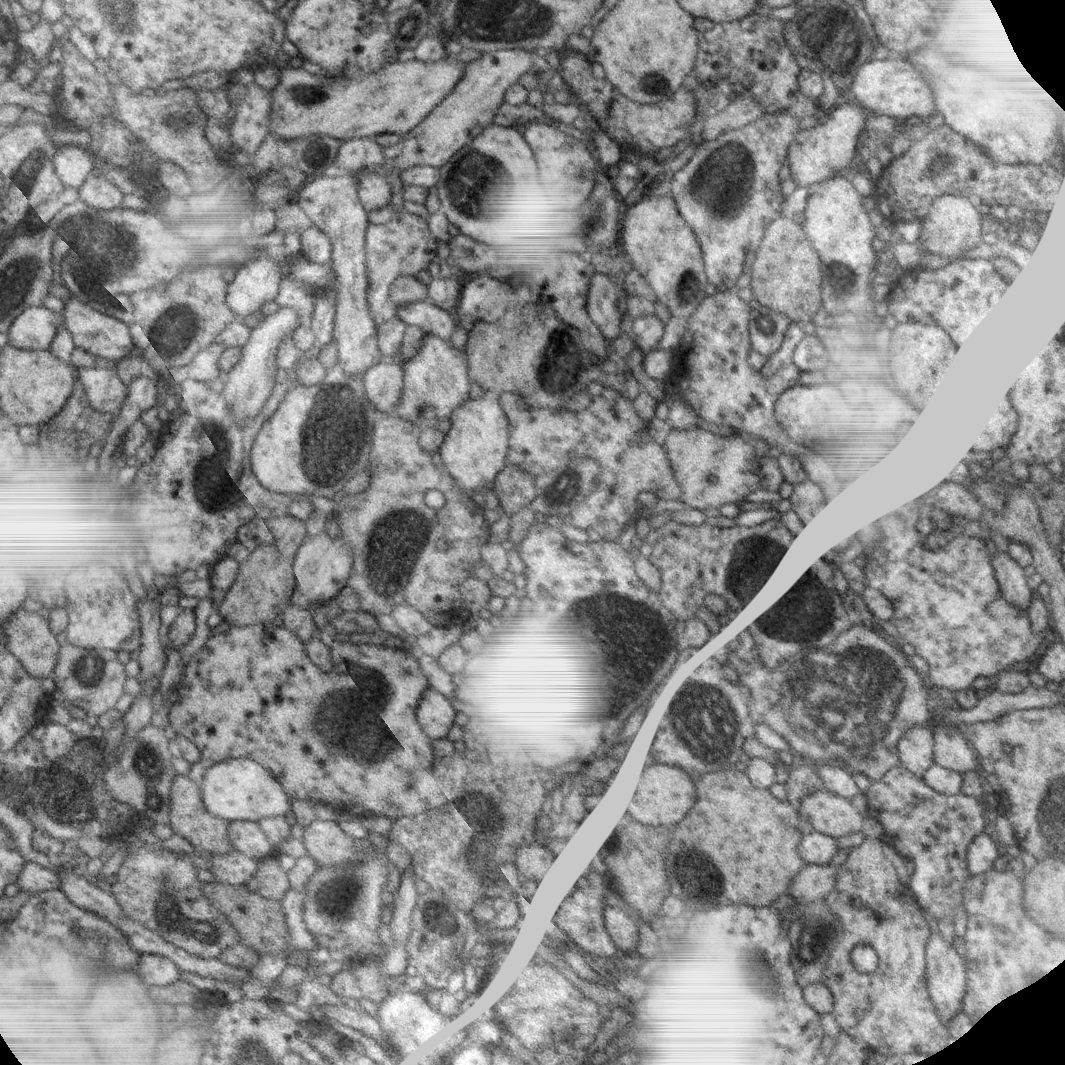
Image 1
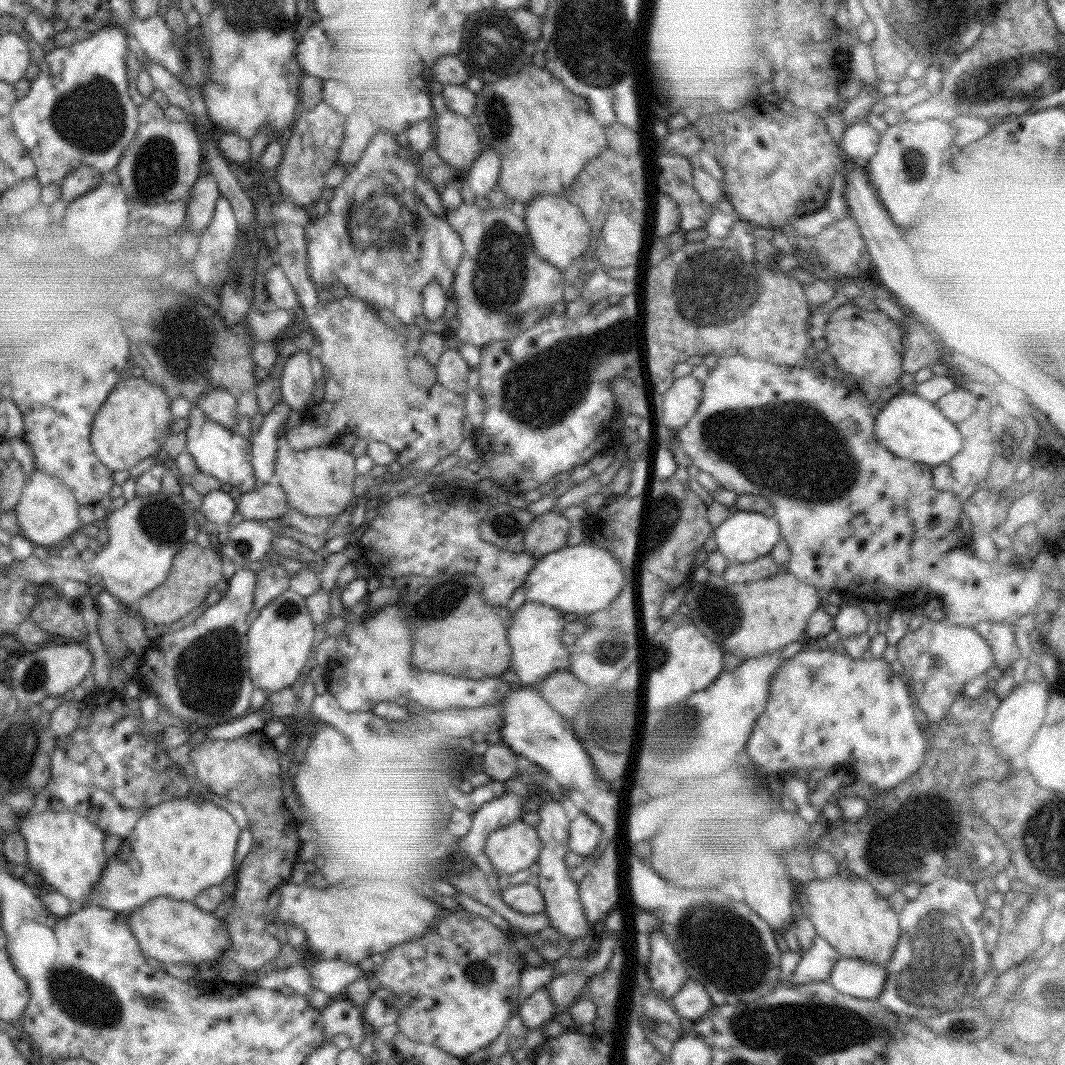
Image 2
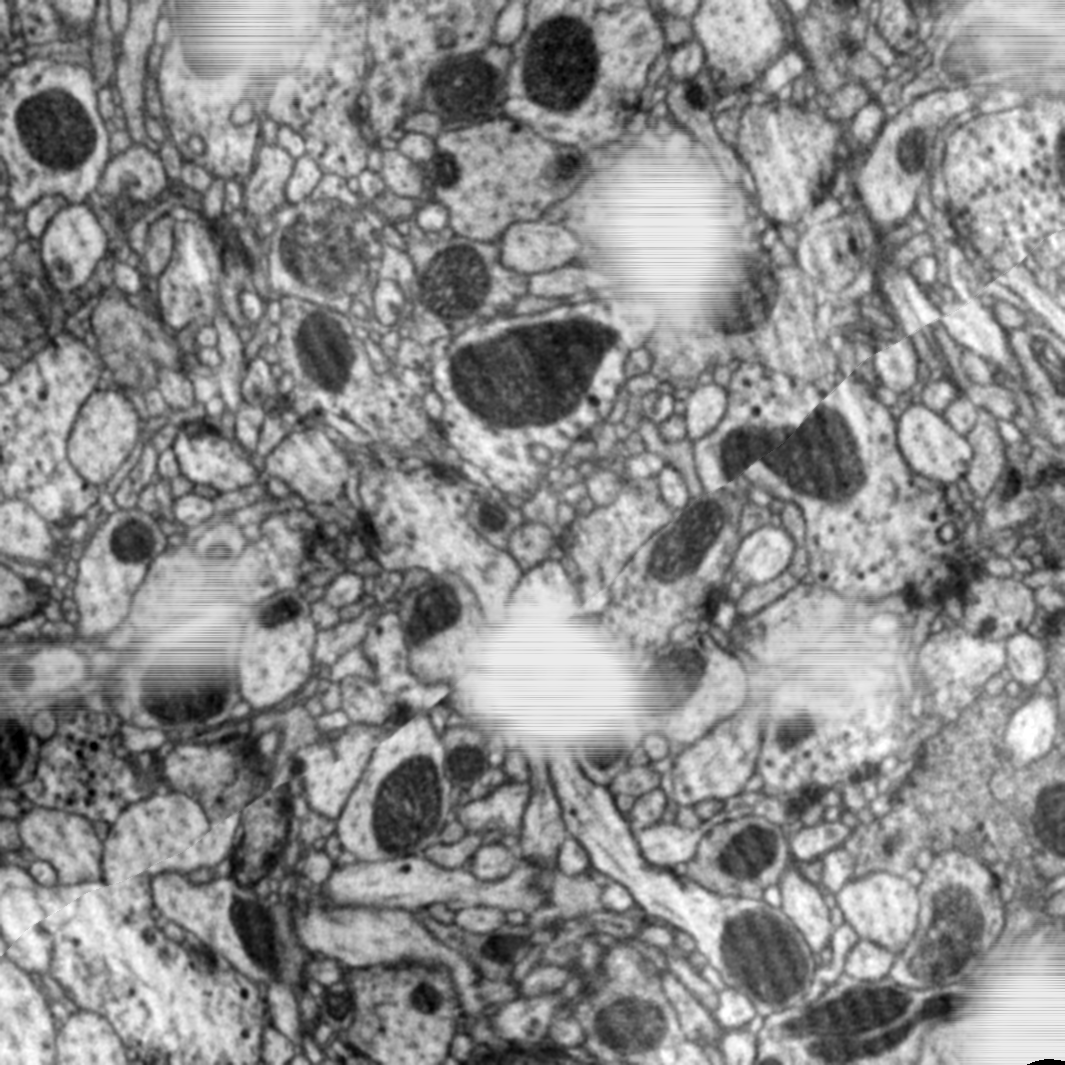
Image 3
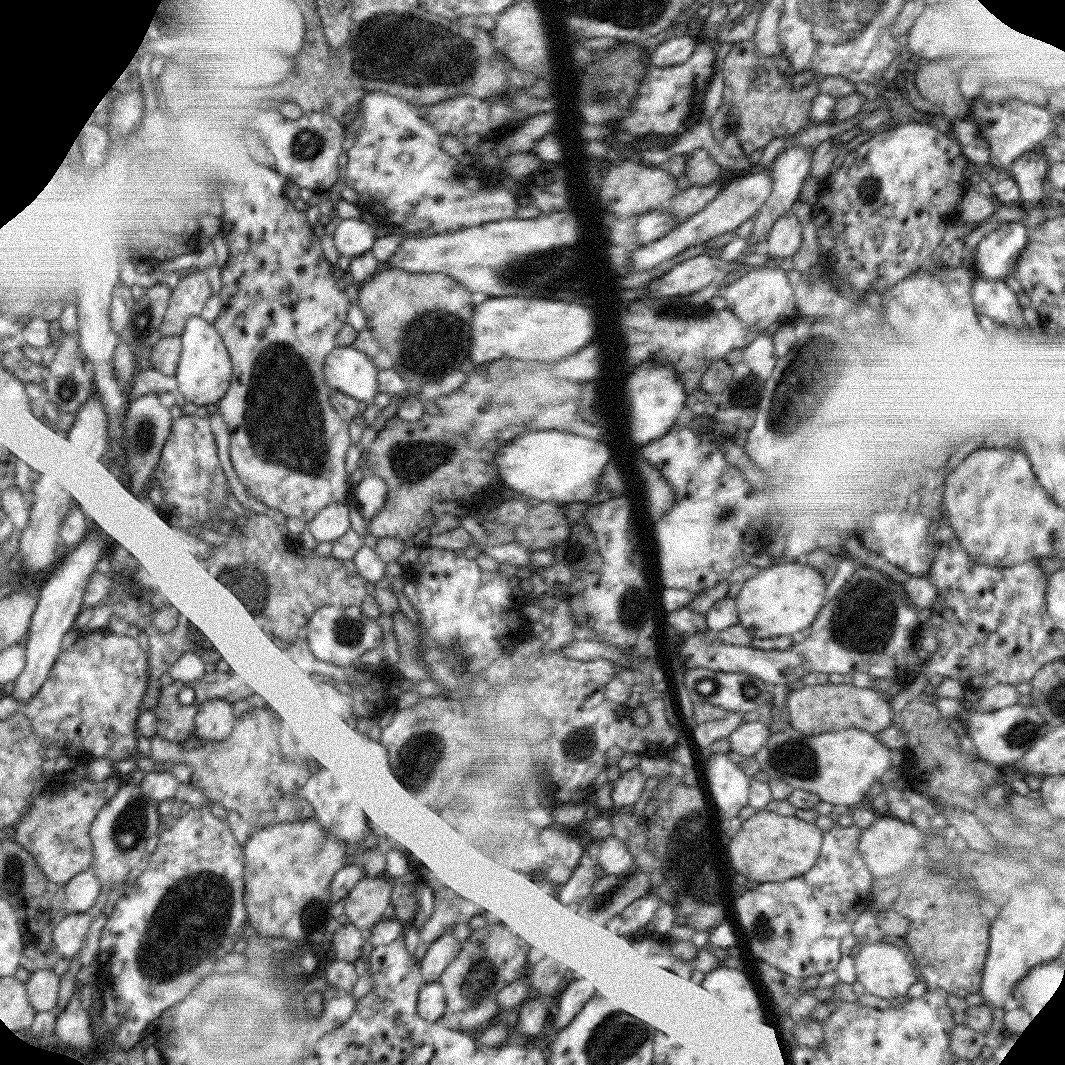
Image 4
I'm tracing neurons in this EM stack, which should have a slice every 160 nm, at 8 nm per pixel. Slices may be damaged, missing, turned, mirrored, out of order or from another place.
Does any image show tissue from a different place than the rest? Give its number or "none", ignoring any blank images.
none

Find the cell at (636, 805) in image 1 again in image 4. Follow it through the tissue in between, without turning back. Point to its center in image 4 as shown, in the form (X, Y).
(337, 795)

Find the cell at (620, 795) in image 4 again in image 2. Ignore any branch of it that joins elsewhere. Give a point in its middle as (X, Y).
(298, 380)

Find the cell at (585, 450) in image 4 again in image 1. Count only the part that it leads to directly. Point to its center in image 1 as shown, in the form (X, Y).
(472, 453)

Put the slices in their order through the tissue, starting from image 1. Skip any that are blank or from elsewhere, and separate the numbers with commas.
1, 3, 2, 4

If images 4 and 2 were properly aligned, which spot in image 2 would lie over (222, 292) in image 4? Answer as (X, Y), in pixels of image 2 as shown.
(937, 489)

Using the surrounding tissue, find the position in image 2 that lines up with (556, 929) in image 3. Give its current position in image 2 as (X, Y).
(576, 908)

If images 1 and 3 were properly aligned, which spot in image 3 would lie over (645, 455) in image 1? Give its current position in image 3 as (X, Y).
(384, 507)

